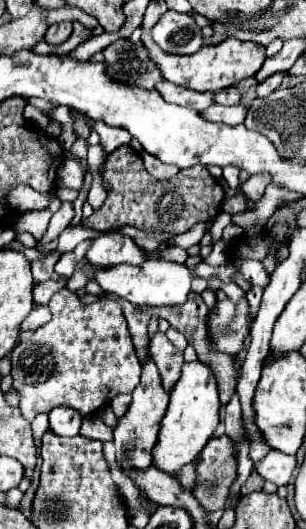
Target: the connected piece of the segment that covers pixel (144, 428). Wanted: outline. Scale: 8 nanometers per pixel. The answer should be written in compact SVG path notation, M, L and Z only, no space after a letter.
M152 358L146 360L146 364L142 366L142 380L134 390L134 400L128 408L128 412L118 420L118 426L114 428L114 446L116 446L116 462L118 466L124 470L124 474L128 474L128 470L136 468L136 470L146 470L152 464L152 448L158 440L158 430L160 430L160 420L166 414L166 406L168 406L168 392L162 388L162 380L158 374L156 364L152 362Z

